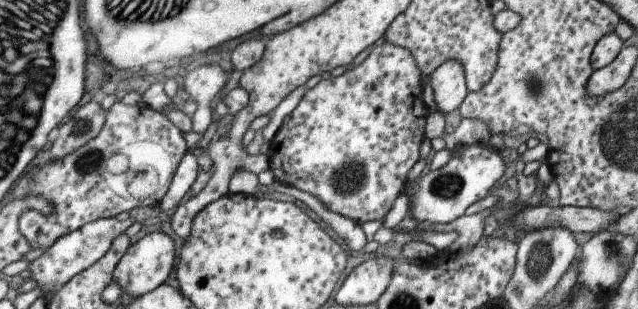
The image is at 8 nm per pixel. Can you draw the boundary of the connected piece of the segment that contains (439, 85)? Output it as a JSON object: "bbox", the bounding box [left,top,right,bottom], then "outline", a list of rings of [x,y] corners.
{"bbox":[430,60,468,115],"outline":[[[447,60],[430,73],[432,100],[437,111],[443,115],[457,109],[468,92],[464,82],[462,65],[455,60]]]}

